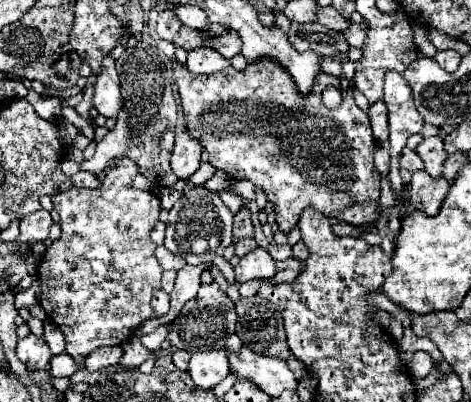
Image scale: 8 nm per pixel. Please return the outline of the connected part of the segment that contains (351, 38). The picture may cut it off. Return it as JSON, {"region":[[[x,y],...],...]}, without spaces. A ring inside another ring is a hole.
{"region":[[[350,24],[346,30],[344,30],[344,36],[346,36],[346,42],[348,46],[352,48],[362,48],[364,46],[364,40],[366,40],[366,24]]]}

